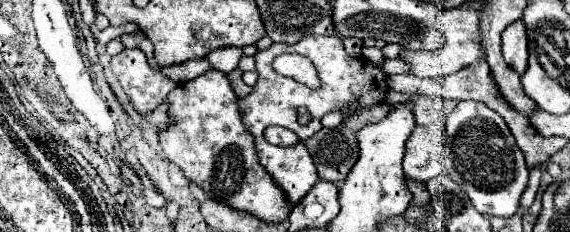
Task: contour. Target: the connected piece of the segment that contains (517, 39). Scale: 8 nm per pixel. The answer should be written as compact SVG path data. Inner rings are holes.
M521 21L511 23L503 31L503 59L505 63L519 75L525 73L527 69L527 35L525 35L525 25Z

